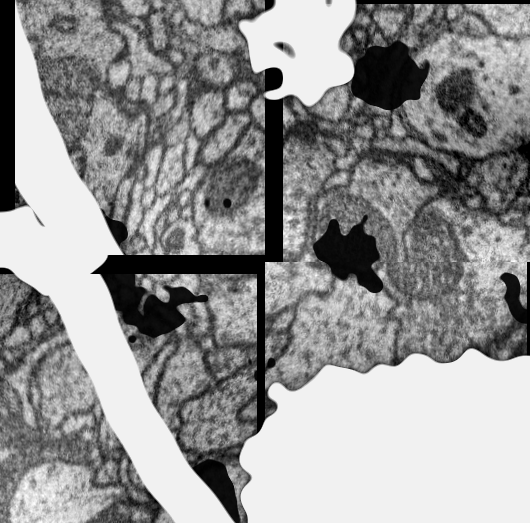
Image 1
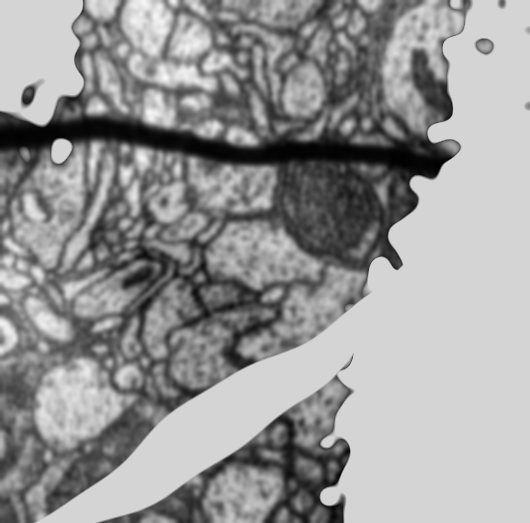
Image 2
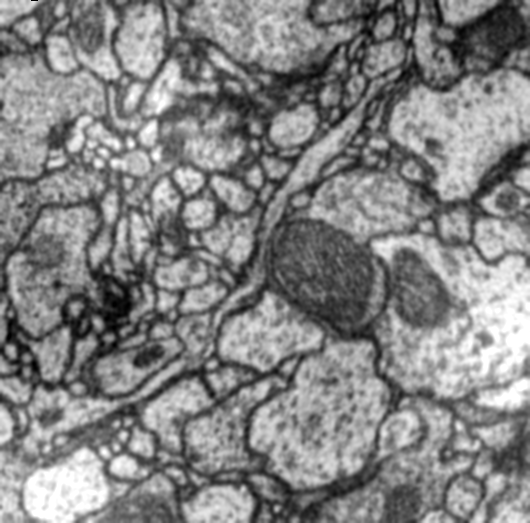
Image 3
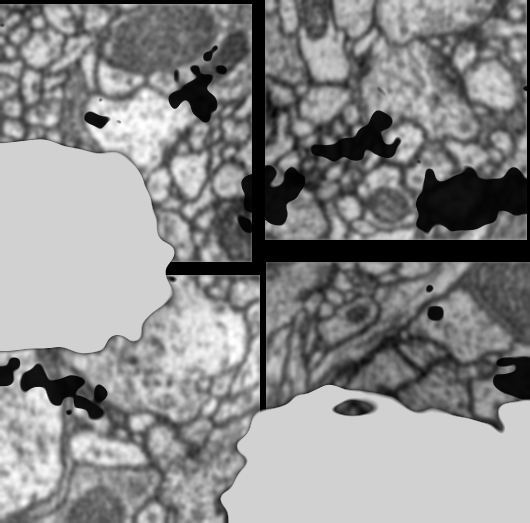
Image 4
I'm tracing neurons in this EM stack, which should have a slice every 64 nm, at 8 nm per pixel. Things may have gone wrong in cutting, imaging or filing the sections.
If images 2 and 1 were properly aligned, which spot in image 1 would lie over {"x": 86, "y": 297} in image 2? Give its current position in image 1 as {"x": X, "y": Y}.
{"x": 50, "y": 384}

